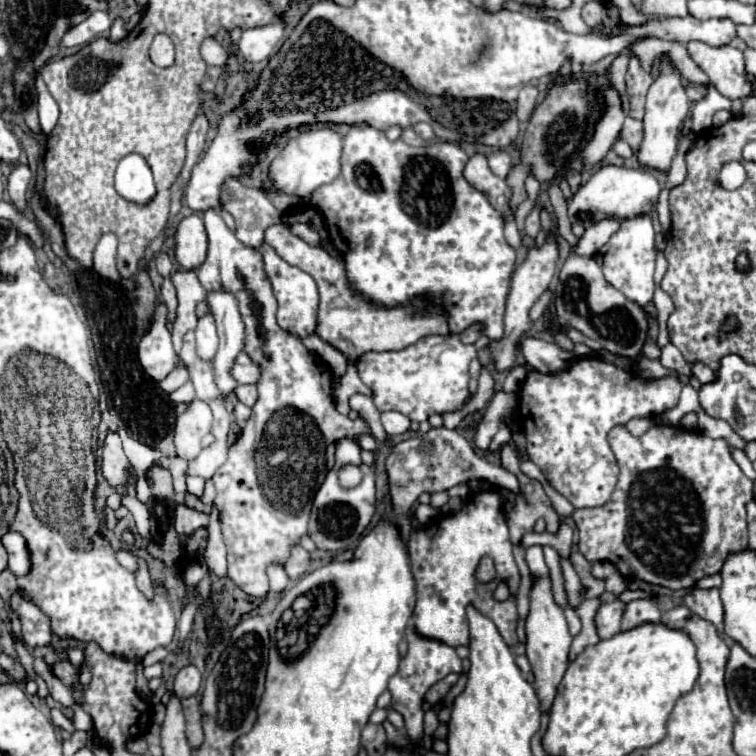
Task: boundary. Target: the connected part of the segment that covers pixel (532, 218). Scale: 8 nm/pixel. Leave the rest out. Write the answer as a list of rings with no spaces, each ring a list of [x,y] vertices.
[[[533,209],[533,211],[527,215],[527,219],[525,219],[525,229],[523,229],[523,233],[535,239],[537,233],[539,233],[539,229],[541,229],[541,225],[539,225],[539,209]]]

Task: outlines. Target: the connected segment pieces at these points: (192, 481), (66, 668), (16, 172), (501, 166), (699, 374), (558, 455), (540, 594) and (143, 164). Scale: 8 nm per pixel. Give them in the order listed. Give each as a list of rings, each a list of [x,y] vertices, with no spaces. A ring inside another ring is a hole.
[[[187,475],[187,493],[195,495],[195,497],[203,497],[203,491],[205,491],[205,481],[203,477],[193,477],[193,475]]]
[[[59,661],[55,667],[53,667],[53,673],[71,689],[77,685],[77,675],[79,675],[79,667],[71,665],[69,661]]]
[[[13,165],[11,169],[11,175],[7,179],[7,191],[11,195],[11,203],[19,209],[19,211],[25,211],[27,207],[27,187],[29,187],[29,181],[31,181],[31,171],[27,165]]]
[[[493,151],[487,159],[489,159],[489,169],[499,177],[505,177],[509,173],[511,165],[513,165],[513,161],[511,161],[507,151]]]
[[[703,363],[695,365],[695,377],[701,381],[701,385],[707,385],[707,383],[715,381],[715,373],[707,365],[703,365]]]
[[[597,357],[575,359],[555,375],[531,371],[521,385],[517,405],[529,459],[543,471],[549,485],[567,497],[575,509],[599,507],[609,501],[619,475],[607,433],[629,419],[655,417],[673,409],[679,393],[681,383],[675,377],[637,377]]]
[[[533,546],[533,549],[527,549],[527,563],[529,563],[531,573],[535,577],[539,577],[533,585],[533,589],[531,589],[531,609],[529,609],[529,617],[525,621],[527,657],[529,657],[531,667],[533,667],[535,689],[537,689],[539,701],[541,701],[541,711],[549,713],[551,705],[553,705],[553,699],[555,699],[555,689],[557,689],[559,681],[563,679],[563,675],[569,667],[569,647],[571,647],[573,637],[569,635],[563,611],[553,601],[551,579],[549,579],[549,569],[543,561],[542,546]]]
[[[127,155],[121,159],[115,173],[115,187],[125,199],[141,205],[147,203],[149,197],[155,195],[155,185],[147,161],[139,155]]]

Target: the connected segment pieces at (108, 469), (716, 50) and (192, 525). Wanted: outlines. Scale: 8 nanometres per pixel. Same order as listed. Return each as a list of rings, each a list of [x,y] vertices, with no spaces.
[[[123,430],[108,431],[105,439],[105,449],[103,449],[103,477],[109,481],[109,485],[129,485],[131,475],[129,475],[129,463],[125,459],[125,453],[122,448]]]
[[[689,41],[687,51],[691,59],[707,73],[713,87],[721,95],[729,99],[741,99],[751,93],[751,83],[747,81],[745,73],[743,51],[731,45],[711,47],[701,41]]]
[[[179,505],[175,511],[175,529],[181,535],[193,533],[197,527],[205,527],[209,523],[209,515],[197,513],[185,505]]]

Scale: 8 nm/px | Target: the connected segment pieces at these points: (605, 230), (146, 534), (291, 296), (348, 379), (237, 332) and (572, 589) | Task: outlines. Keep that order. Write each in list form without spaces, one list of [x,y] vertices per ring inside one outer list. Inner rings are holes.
[[[605,219],[605,221],[599,221],[587,227],[571,253],[573,255],[595,255],[607,243],[611,233],[615,233],[615,229],[619,229],[619,221],[615,219]]]
[[[130,495],[123,496],[122,505],[127,507],[134,515],[136,529],[144,542],[152,541],[153,537],[151,534],[150,523],[151,515],[147,506],[141,503],[137,498]]]
[[[263,243],[259,247],[259,251],[263,255],[267,275],[271,277],[275,297],[279,301],[277,323],[281,325],[281,329],[285,329],[293,335],[299,335],[301,339],[313,335],[315,327],[317,327],[317,307],[319,307],[319,293],[317,293],[317,285],[315,285],[313,277],[309,273],[303,273],[299,267],[293,267],[287,261],[283,261],[267,243]]]
[[[347,357],[347,371],[345,371],[345,375],[339,377],[339,387],[335,389],[335,405],[337,405],[339,413],[343,413],[343,415],[349,413],[349,397],[355,393],[371,395],[371,391],[365,387],[365,383],[361,381],[361,377],[357,373],[355,359]]]
[[[225,291],[209,293],[207,303],[217,321],[217,331],[219,331],[219,351],[213,359],[215,383],[219,391],[227,395],[233,393],[235,385],[239,385],[231,377],[231,361],[235,361],[235,357],[243,351],[243,321],[239,317],[237,301],[231,293]]]
[[[561,561],[561,567],[563,567],[563,577],[565,577],[565,589],[567,589],[567,595],[569,595],[569,605],[573,609],[577,609],[581,605],[581,581],[579,581],[579,575],[575,573],[573,565],[569,561]]]

